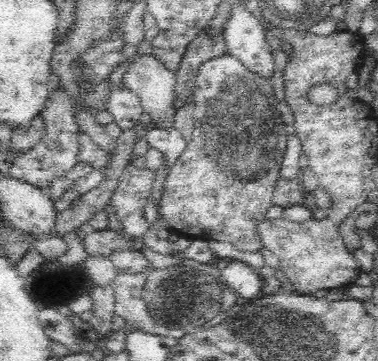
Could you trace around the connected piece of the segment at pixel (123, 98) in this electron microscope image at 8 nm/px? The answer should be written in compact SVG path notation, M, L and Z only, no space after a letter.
M123 81L113 88L107 109L112 113L116 125L122 131L136 127L139 124L138 118L143 113L138 95L131 91Z

